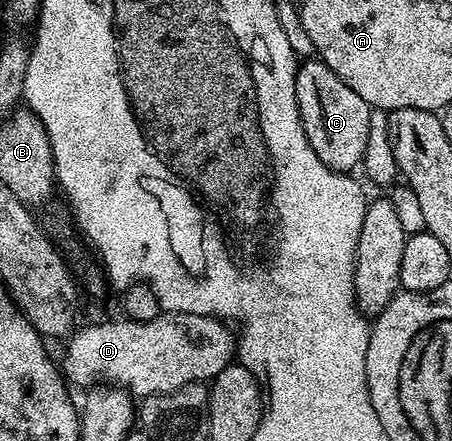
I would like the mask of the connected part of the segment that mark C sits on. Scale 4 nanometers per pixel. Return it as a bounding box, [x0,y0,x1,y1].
[295,57,372,173]

